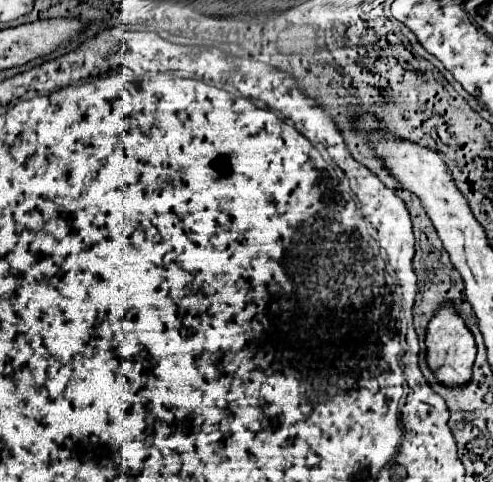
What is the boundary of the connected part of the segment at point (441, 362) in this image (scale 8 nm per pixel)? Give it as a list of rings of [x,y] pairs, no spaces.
[[[449,306],[439,308],[433,320],[429,322],[425,344],[427,344],[427,366],[435,372],[439,384],[457,388],[457,386],[465,386],[471,380],[471,368],[473,368],[477,346],[473,334],[469,332],[461,316],[457,316]]]

